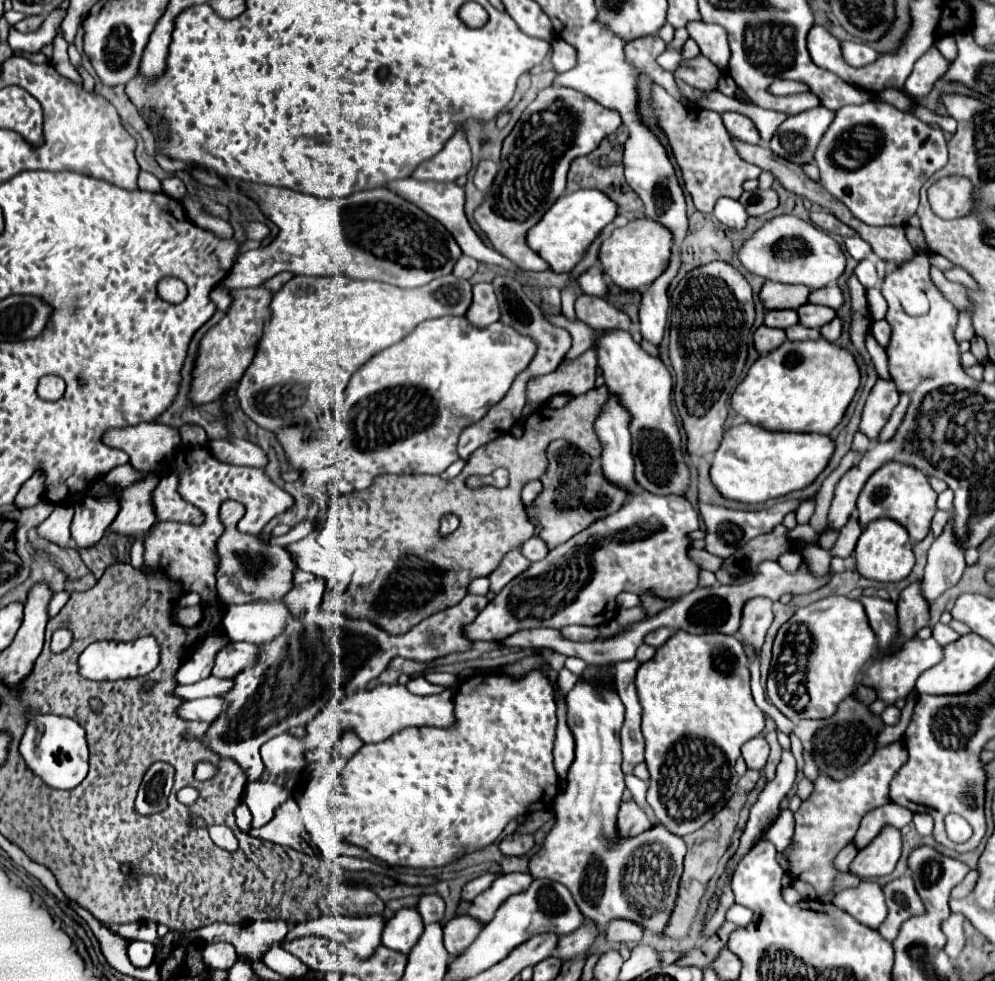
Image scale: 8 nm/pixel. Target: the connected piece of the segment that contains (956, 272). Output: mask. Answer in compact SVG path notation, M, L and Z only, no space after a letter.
M960 267L946 270L944 275L950 281L959 282L974 290L978 289L978 284L975 282L975 280Z

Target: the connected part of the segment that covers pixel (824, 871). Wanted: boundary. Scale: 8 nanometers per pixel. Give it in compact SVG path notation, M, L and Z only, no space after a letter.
M901 741L889 743L885 747L875 749L875 753L867 759L867 765L861 765L851 777L843 781L831 781L831 777L819 775L815 779L815 789L807 801L801 803L799 811L795 813L795 835L791 845L783 851L783 859L787 861L787 873L791 879L799 879L811 883L817 897L829 897L835 887L837 875L841 871L833 865L837 853L855 837L863 815L871 809L877 809L889 803L889 783L895 773L905 765L907 749Z

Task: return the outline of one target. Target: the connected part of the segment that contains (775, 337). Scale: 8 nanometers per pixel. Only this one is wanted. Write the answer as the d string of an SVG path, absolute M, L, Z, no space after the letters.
M761 325L753 333L753 345L755 345L759 355L767 355L769 351L777 349L783 341L785 341L785 331L783 329L771 329L771 327Z

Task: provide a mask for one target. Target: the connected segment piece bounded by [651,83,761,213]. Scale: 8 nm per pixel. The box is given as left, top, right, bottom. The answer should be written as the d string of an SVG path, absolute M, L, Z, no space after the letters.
M655 83L651 85L651 109L655 111L657 127L663 131L673 149L673 157L683 173L685 189L691 193L693 203L699 211L711 213L719 197L739 199L743 193L743 181L759 177L761 169L743 161L733 149L733 141L723 129L723 121L717 111L685 107Z

